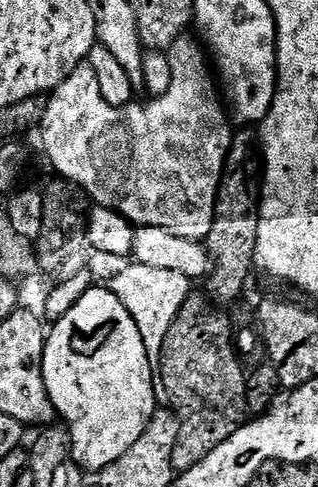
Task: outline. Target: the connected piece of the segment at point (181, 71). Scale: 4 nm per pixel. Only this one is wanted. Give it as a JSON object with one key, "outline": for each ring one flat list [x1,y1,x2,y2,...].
{"outline":[[180,37,170,45,170,87,168,92,157,95,151,101,154,103,150,106,150,118,126,119,121,109,108,104,108,100,100,96,96,72,92,72,89,64,83,64,74,69,49,95,40,135,55,172,63,174,58,176,67,183,75,182,79,187,74,186,83,195,86,193,91,203,115,210,135,227,168,228,168,232,173,234,204,240,212,228,218,189,235,131,230,130,232,118,220,97,211,59,203,43,197,37,190,37]]}

